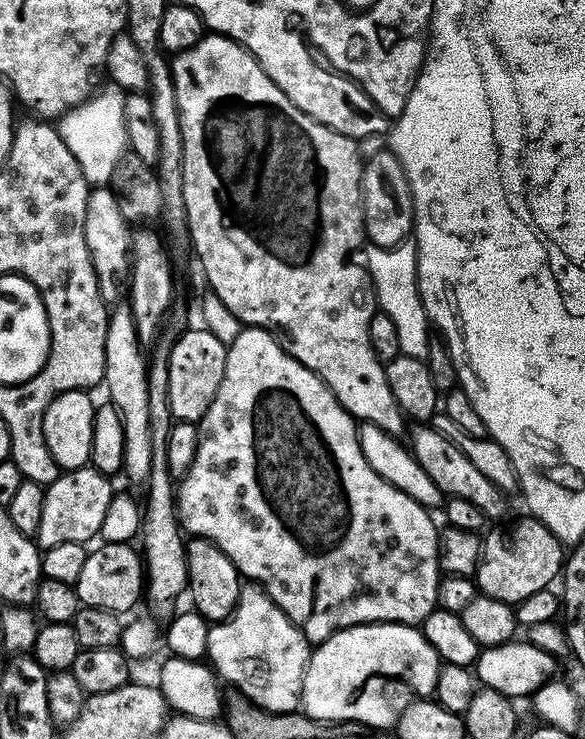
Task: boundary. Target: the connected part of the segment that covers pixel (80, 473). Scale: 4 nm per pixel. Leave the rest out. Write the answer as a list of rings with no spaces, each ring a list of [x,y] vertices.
[[[91,466],[64,470],[44,489],[42,518],[34,537],[41,549],[58,546],[62,542],[84,544],[101,531],[107,507],[114,495],[109,477]]]

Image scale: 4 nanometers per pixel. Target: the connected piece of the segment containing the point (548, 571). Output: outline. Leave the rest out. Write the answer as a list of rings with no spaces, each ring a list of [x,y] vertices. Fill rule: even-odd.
[[[525,517],[509,532],[498,528],[490,531],[487,536],[485,533],[481,547],[481,564],[476,571],[476,584],[483,595],[513,606],[519,605],[531,594],[547,589],[552,584],[550,582],[559,577],[564,565],[564,548],[557,537],[536,517]]]

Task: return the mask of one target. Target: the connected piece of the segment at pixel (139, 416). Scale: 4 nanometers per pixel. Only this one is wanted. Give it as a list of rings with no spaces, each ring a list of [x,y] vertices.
[[[127,303],[111,309],[104,343],[103,387],[108,387],[107,399],[120,411],[124,423],[124,466],[123,475],[128,475],[132,484],[147,485],[152,465],[152,427],[148,421],[148,382],[150,371],[144,365],[144,356],[140,353],[142,341],[136,333],[136,320]]]

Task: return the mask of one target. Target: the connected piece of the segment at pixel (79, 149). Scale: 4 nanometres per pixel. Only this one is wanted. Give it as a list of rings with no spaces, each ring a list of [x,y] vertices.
[[[109,83],[107,87],[101,92],[99,89],[77,108],[65,112],[58,120],[61,138],[66,142],[66,146],[70,146],[70,154],[78,158],[78,166],[82,166],[82,174],[92,186],[104,186],[111,181],[118,162],[124,157],[128,148],[124,121],[126,93],[114,83]]]

